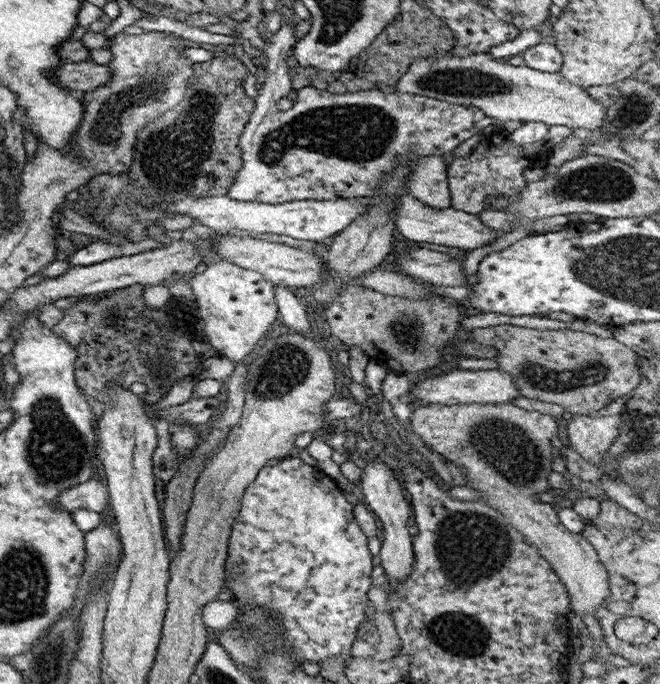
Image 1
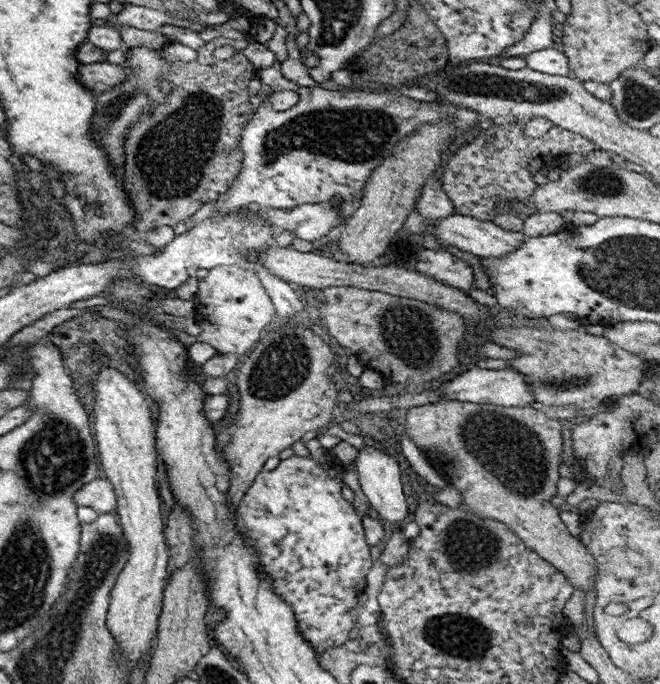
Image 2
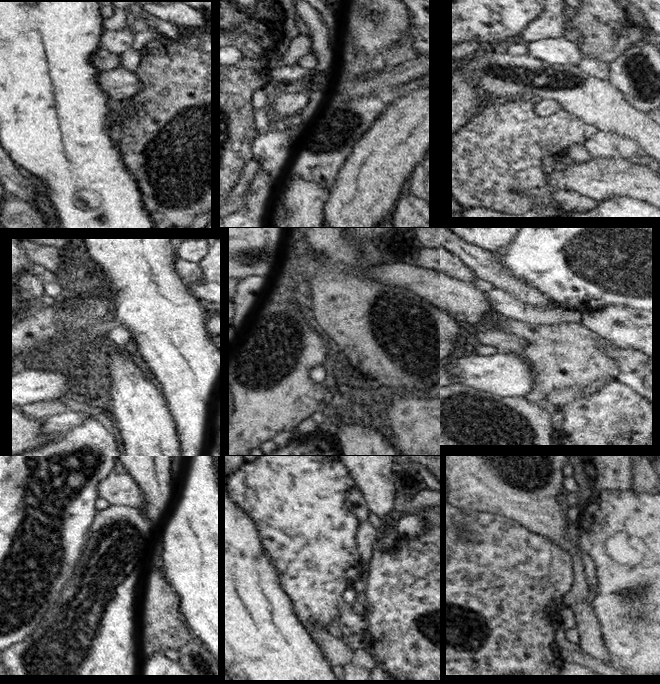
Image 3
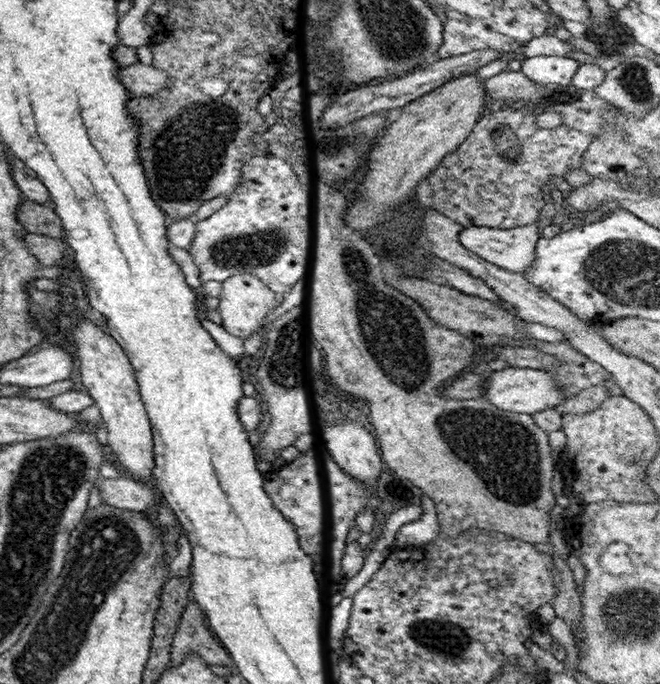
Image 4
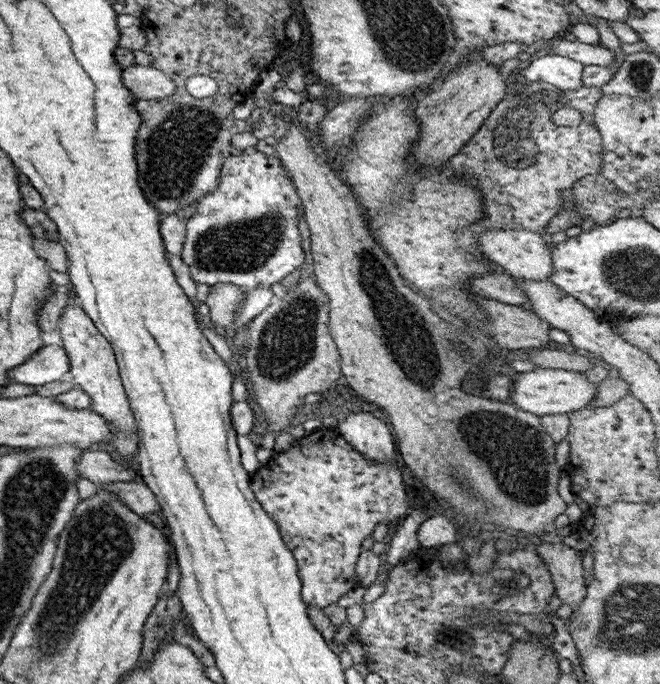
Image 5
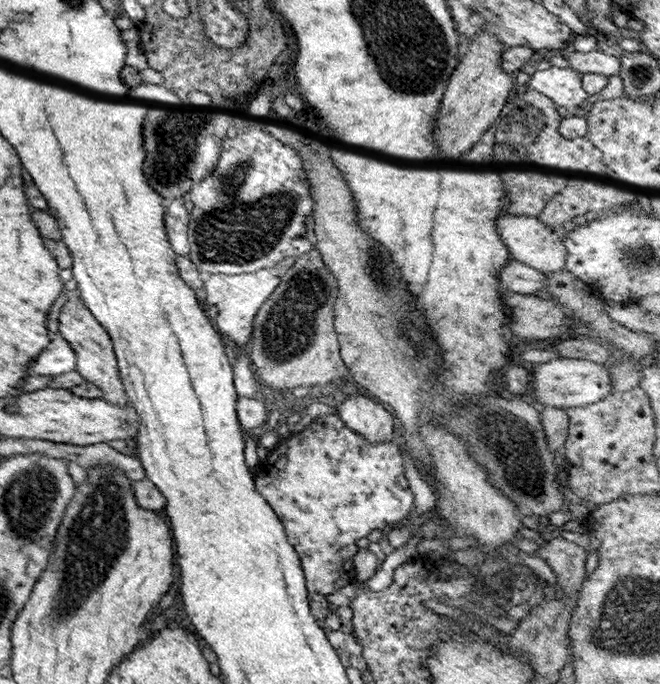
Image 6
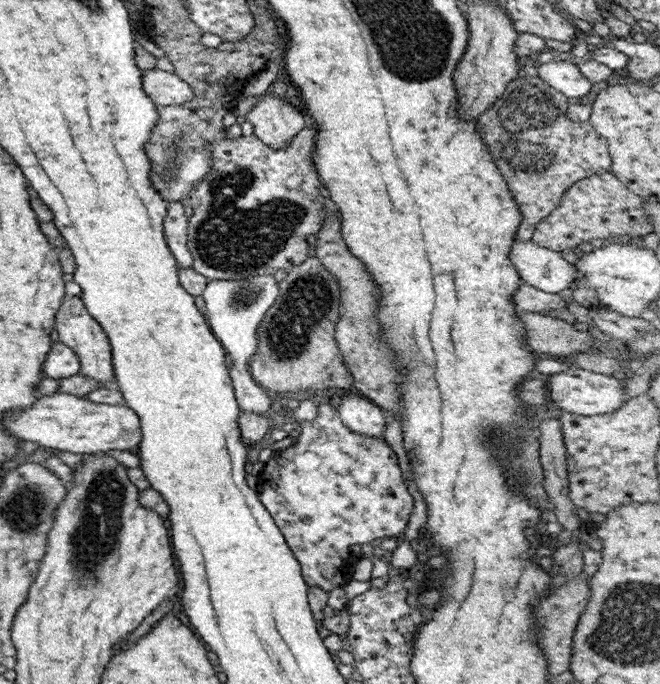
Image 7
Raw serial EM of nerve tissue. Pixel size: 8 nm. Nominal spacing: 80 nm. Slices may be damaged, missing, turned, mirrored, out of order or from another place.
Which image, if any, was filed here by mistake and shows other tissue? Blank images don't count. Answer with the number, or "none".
none

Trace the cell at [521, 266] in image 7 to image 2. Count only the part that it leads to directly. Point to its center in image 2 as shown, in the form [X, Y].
[483, 239]

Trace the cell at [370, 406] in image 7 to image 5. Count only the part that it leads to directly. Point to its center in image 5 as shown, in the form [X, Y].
[370, 437]

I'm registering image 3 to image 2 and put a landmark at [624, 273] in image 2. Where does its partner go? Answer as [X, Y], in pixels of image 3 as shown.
[606, 259]

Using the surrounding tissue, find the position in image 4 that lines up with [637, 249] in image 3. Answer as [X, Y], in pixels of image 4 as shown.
[647, 263]

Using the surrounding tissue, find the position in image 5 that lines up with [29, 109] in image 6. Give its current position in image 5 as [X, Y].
[26, 127]

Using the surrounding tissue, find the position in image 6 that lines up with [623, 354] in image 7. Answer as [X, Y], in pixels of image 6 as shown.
[625, 342]

